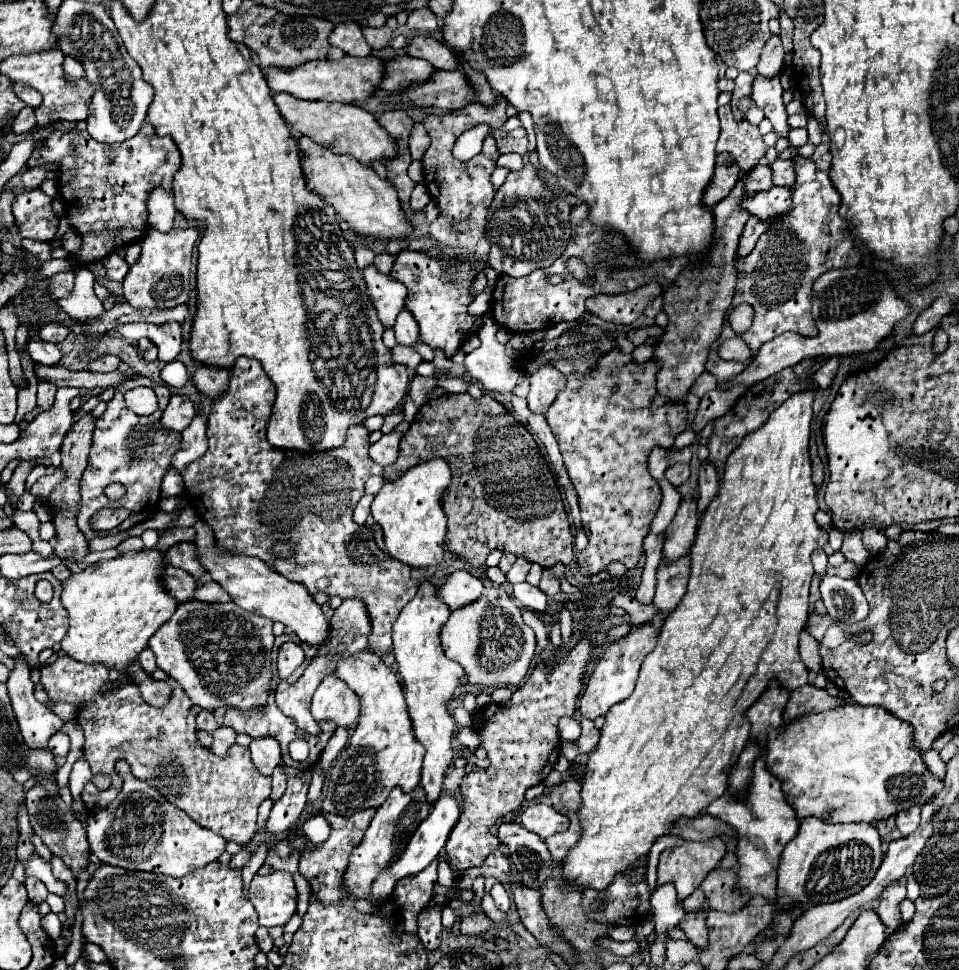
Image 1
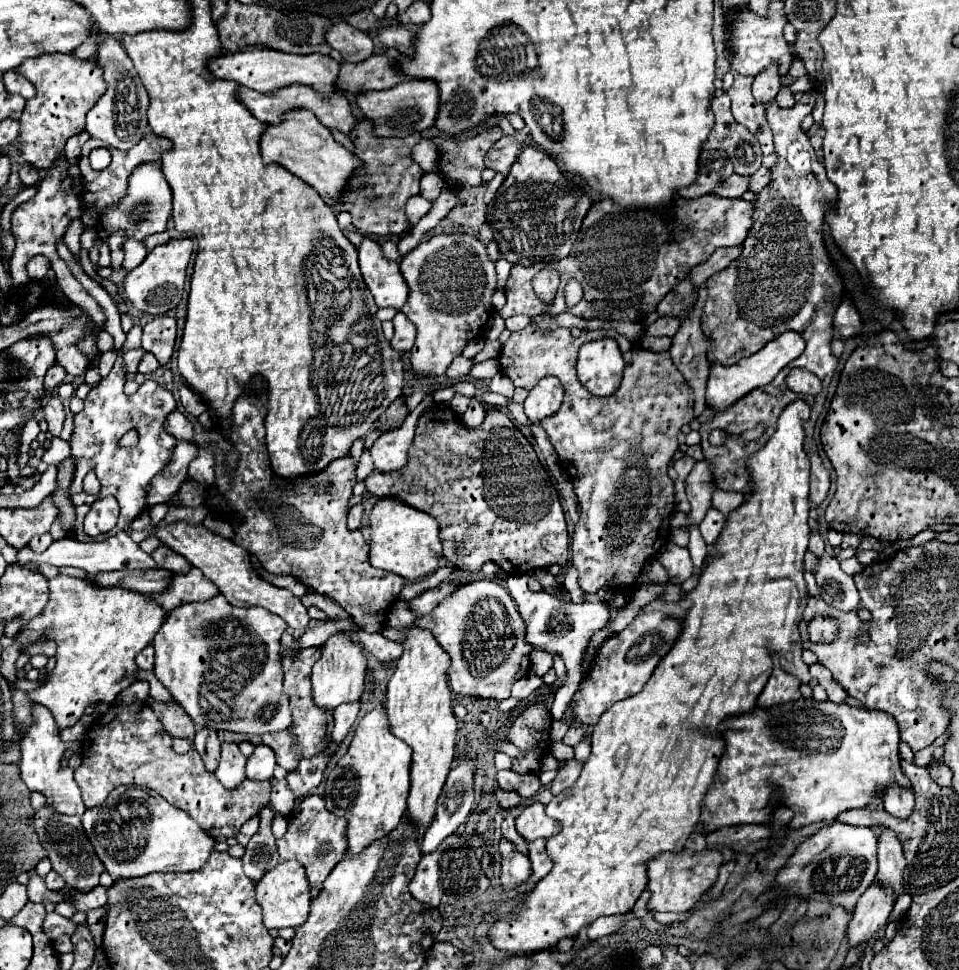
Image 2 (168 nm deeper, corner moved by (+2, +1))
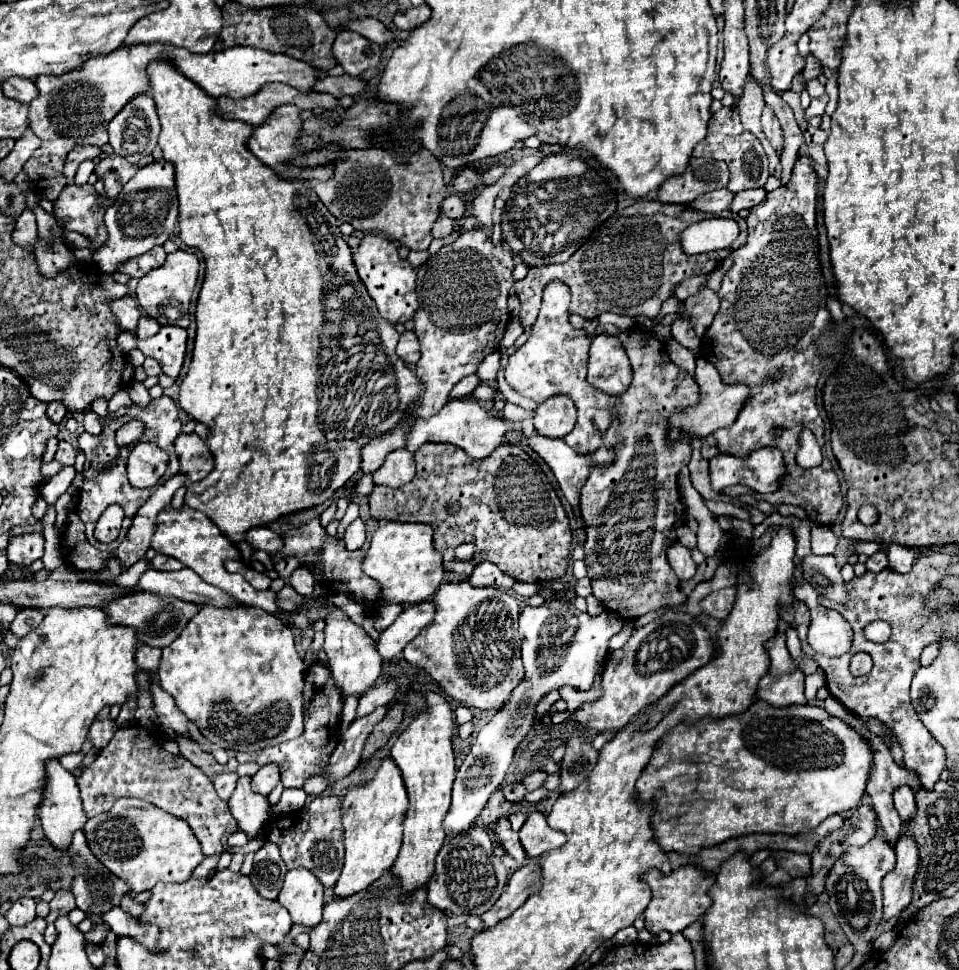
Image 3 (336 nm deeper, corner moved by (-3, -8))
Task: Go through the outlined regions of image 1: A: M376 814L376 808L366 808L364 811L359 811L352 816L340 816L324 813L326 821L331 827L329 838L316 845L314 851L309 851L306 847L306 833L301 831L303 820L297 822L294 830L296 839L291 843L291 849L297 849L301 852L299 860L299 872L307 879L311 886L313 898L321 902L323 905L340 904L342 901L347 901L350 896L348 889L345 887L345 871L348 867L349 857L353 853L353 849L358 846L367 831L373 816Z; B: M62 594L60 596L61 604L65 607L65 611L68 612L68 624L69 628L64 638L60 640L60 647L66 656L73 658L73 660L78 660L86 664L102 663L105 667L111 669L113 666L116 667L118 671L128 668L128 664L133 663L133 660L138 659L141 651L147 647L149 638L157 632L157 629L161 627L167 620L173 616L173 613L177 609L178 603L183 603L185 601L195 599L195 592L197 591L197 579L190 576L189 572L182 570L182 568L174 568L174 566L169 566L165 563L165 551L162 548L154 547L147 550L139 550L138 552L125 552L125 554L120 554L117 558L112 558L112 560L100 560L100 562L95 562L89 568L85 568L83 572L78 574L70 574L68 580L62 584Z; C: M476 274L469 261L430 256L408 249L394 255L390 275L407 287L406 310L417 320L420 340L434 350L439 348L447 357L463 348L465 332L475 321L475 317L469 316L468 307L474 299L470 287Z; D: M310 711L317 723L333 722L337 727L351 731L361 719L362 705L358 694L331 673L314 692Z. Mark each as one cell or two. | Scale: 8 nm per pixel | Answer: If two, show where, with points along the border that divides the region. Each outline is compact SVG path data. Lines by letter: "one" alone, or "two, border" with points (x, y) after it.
A: one
B: two, border (167, 564), (161, 573), (161, 580), (164, 587), (178, 602)
C: one
D: one

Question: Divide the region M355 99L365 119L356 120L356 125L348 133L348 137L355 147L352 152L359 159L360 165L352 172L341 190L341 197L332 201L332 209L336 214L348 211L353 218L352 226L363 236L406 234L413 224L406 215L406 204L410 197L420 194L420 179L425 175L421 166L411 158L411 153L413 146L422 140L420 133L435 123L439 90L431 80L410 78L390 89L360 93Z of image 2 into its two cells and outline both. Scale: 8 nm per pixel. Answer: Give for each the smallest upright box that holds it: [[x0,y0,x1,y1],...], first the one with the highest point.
[[355,78,439,138],[332,118,425,236]]

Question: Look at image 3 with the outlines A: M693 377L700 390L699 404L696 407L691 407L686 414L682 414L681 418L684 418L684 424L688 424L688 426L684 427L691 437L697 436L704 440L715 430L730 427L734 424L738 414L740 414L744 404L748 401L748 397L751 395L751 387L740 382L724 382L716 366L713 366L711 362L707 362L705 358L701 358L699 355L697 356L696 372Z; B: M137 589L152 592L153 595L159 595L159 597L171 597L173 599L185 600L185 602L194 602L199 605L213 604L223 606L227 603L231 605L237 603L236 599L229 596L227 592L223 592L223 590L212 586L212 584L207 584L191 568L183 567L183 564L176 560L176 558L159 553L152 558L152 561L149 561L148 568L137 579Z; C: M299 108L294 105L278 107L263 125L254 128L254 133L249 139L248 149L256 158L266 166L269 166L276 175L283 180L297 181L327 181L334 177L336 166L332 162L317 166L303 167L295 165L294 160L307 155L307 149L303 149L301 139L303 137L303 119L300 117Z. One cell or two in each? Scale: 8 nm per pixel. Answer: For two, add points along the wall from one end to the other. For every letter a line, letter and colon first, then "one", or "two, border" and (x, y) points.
A: one
B: two, border (149, 565), (161, 570), (177, 570), (182, 566)
C: one

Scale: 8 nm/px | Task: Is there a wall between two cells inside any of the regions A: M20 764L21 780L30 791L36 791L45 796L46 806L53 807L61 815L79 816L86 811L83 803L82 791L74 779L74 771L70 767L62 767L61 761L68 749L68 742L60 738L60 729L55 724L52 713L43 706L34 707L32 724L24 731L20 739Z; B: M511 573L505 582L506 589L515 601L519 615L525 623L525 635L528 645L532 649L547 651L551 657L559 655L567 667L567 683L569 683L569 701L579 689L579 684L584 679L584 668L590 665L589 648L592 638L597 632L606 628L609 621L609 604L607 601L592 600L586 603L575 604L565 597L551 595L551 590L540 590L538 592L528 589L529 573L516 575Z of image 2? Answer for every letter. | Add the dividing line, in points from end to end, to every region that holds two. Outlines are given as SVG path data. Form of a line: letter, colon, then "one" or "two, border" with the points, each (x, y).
A: one
B: one

